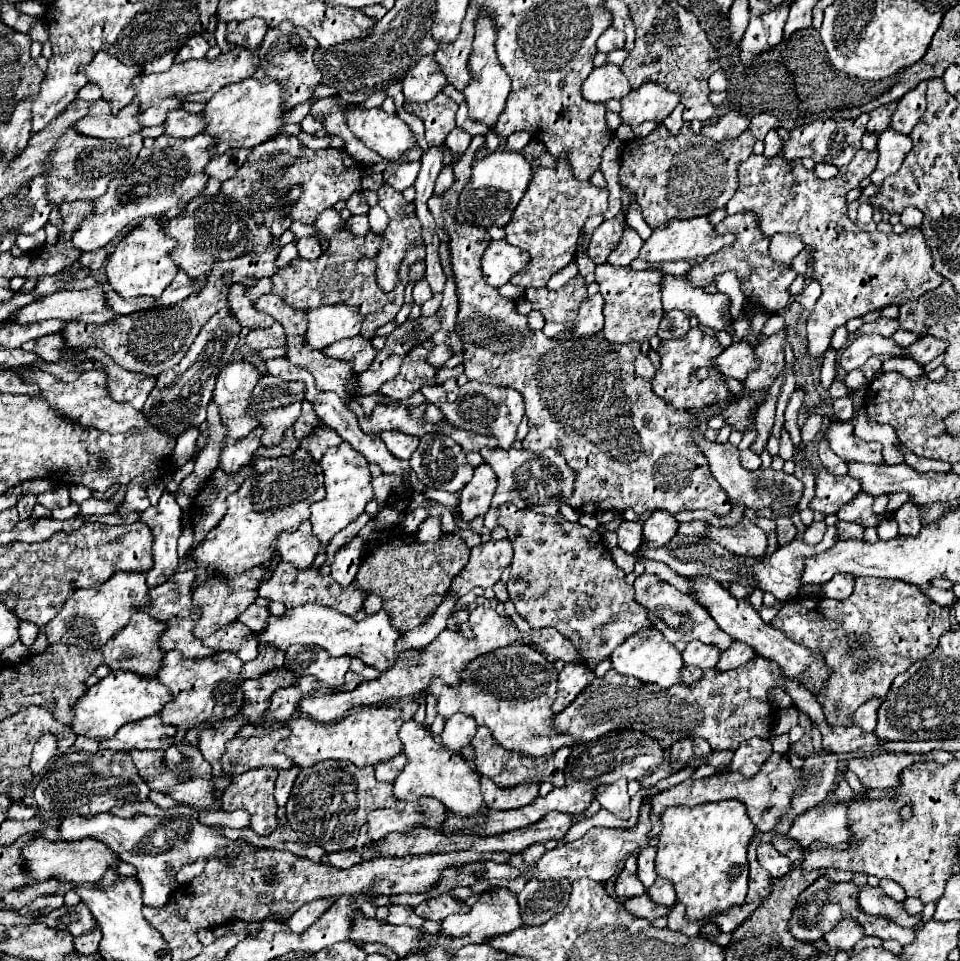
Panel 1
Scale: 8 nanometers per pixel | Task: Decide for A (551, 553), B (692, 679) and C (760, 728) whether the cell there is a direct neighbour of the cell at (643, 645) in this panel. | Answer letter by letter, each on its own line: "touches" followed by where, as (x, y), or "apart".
A: touches (629, 637)
B: touches (680, 673)
C: touches (642, 681)

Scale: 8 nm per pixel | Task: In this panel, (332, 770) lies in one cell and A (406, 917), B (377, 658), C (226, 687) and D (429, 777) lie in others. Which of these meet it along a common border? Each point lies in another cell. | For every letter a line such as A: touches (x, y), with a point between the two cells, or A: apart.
A: apart
B: apart
C: apart
D: touches (395, 796)

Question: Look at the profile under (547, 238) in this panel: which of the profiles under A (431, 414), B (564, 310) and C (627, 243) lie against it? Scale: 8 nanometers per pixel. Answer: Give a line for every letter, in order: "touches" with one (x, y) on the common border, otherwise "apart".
A: apart
B: touches (535, 287)
C: apart

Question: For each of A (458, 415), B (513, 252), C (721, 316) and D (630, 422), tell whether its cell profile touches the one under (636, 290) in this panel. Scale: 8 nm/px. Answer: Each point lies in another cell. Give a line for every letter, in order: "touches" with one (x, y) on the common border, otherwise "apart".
A: apart
B: apart
C: touches (661, 294)
D: touches (618, 343)

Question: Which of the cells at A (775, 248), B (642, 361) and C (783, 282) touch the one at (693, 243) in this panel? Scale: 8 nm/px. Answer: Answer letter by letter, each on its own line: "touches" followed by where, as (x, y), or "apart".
A: apart
B: apart
C: touches (723, 246)

